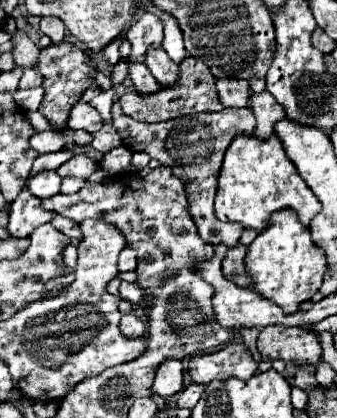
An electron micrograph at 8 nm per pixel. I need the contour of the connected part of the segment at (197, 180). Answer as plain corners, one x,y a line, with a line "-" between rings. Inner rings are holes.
112,104
114,128
122,136
122,144
134,152
146,152
150,158
156,158
164,166
172,166
178,178
186,178
186,192
190,200
190,212
198,226
198,234
202,240
210,244
226,244
236,246
242,236
242,226
232,222
220,222
214,216
214,196
218,186
218,172
222,166
222,158
226,154
226,146
234,140
234,134
254,134
254,114
250,108
224,108
222,112
208,114
192,114
168,122
146,124
126,116
120,104

